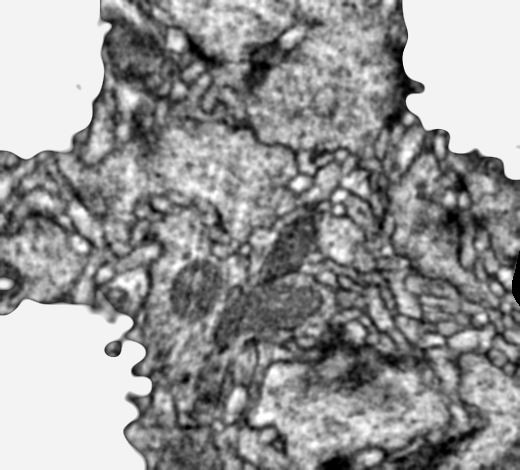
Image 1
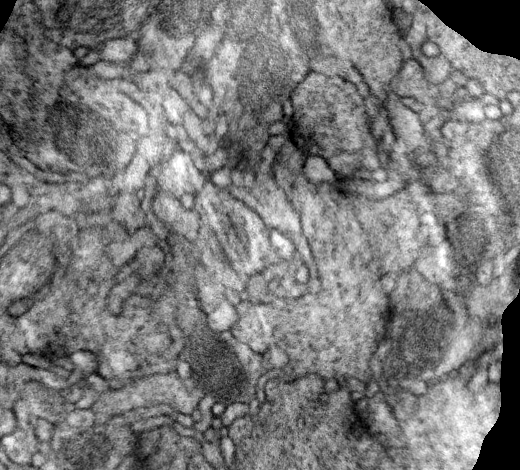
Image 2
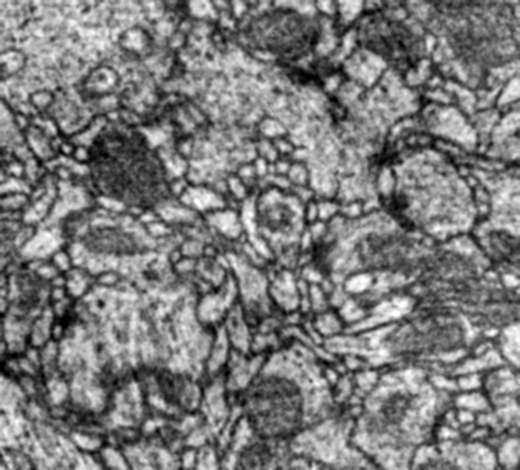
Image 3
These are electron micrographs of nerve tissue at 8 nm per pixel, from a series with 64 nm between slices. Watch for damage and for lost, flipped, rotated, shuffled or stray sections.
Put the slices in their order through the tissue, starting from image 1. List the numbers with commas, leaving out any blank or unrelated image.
1, 2, 3

